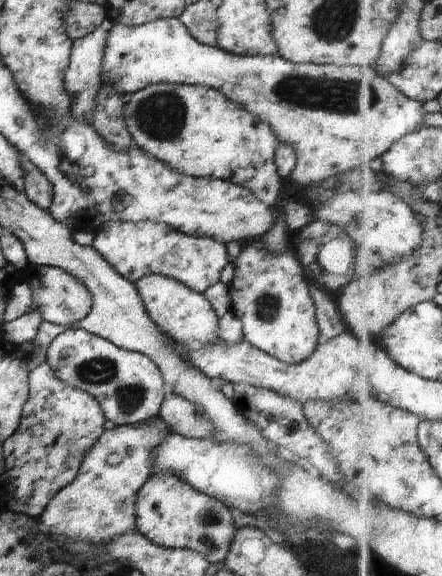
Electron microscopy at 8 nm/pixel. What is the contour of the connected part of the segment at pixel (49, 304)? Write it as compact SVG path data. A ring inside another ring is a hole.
M35 265L26 282L30 286L32 302L40 311L44 321L70 327L90 314L93 302L88 288L66 270L48 265Z

